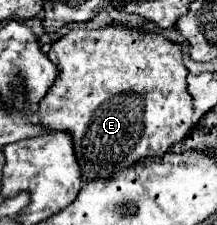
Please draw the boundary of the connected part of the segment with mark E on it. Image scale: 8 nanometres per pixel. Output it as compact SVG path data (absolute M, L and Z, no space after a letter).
M120 26L100 30L74 28L52 44L48 58L56 64L58 78L40 100L36 124L44 130L68 132L72 136L76 160L86 180L104 180L144 158L160 158L190 132L194 108L192 96L186 90L188 70L182 64L182 46L162 36L140 34Z

